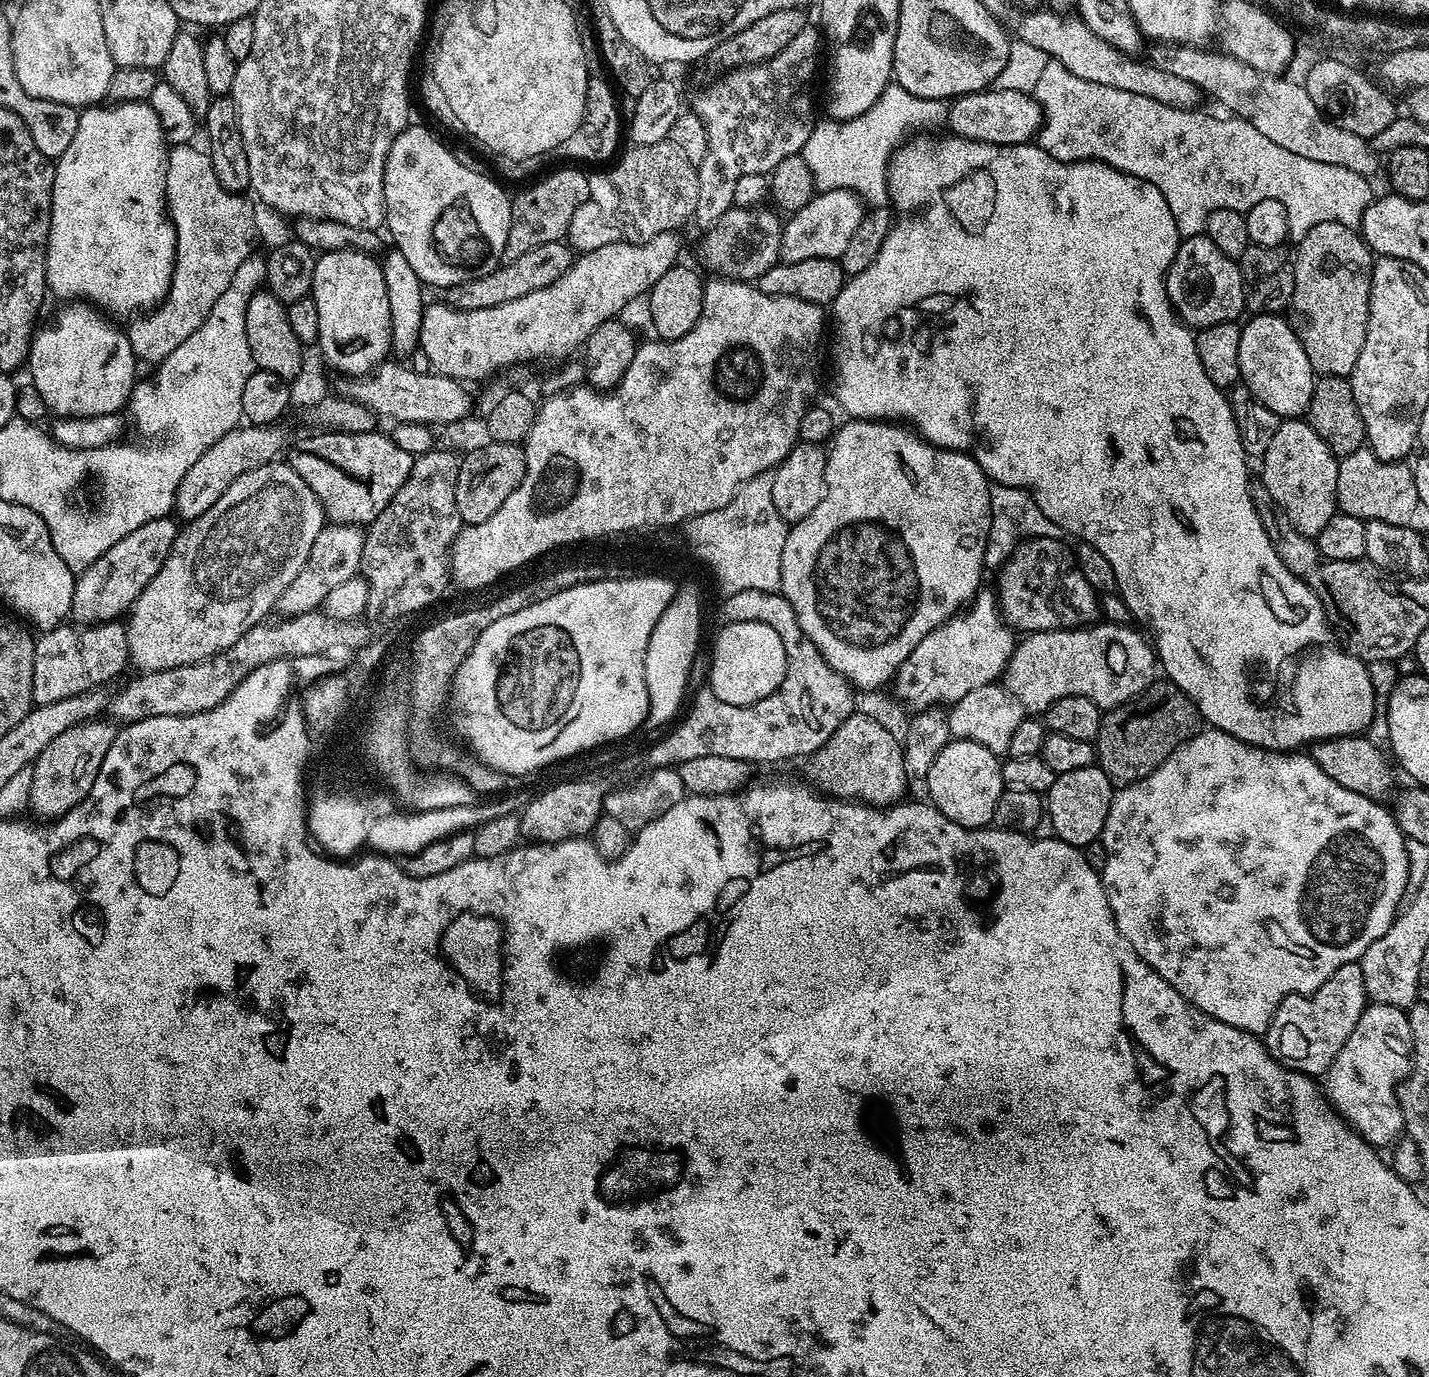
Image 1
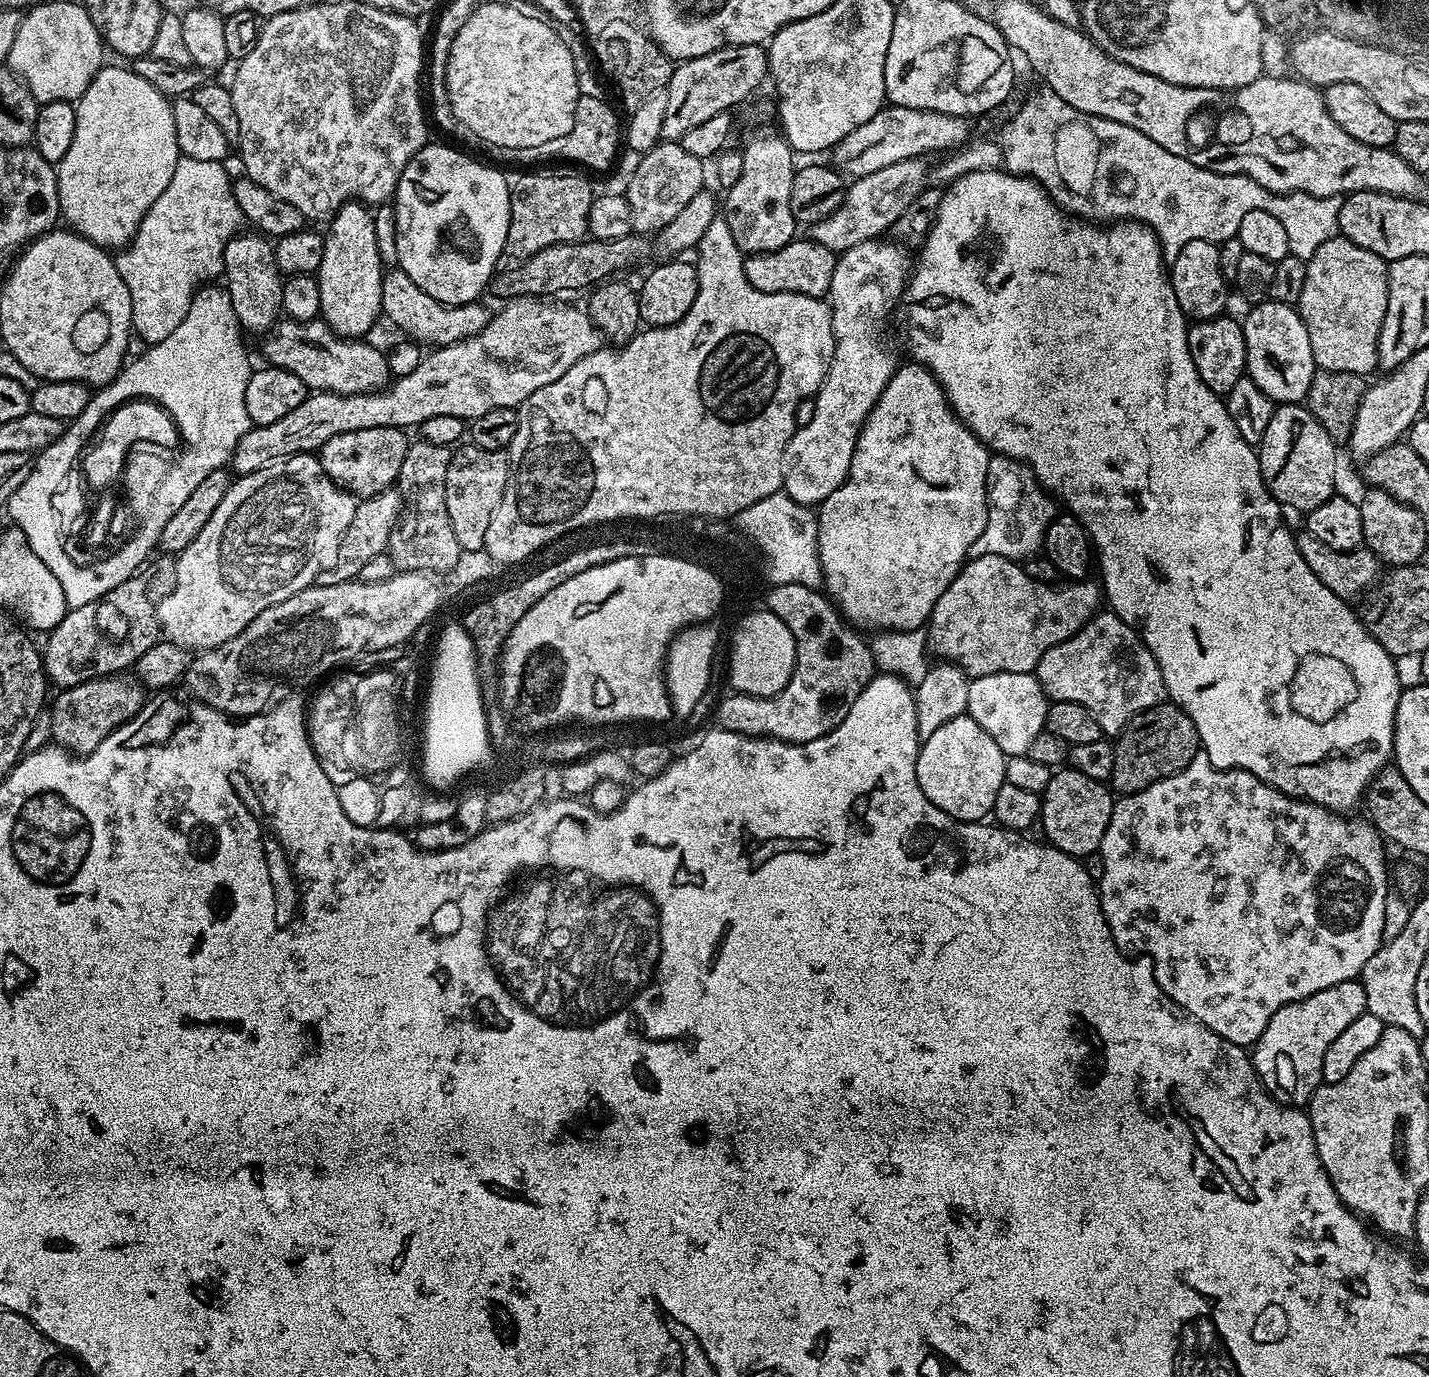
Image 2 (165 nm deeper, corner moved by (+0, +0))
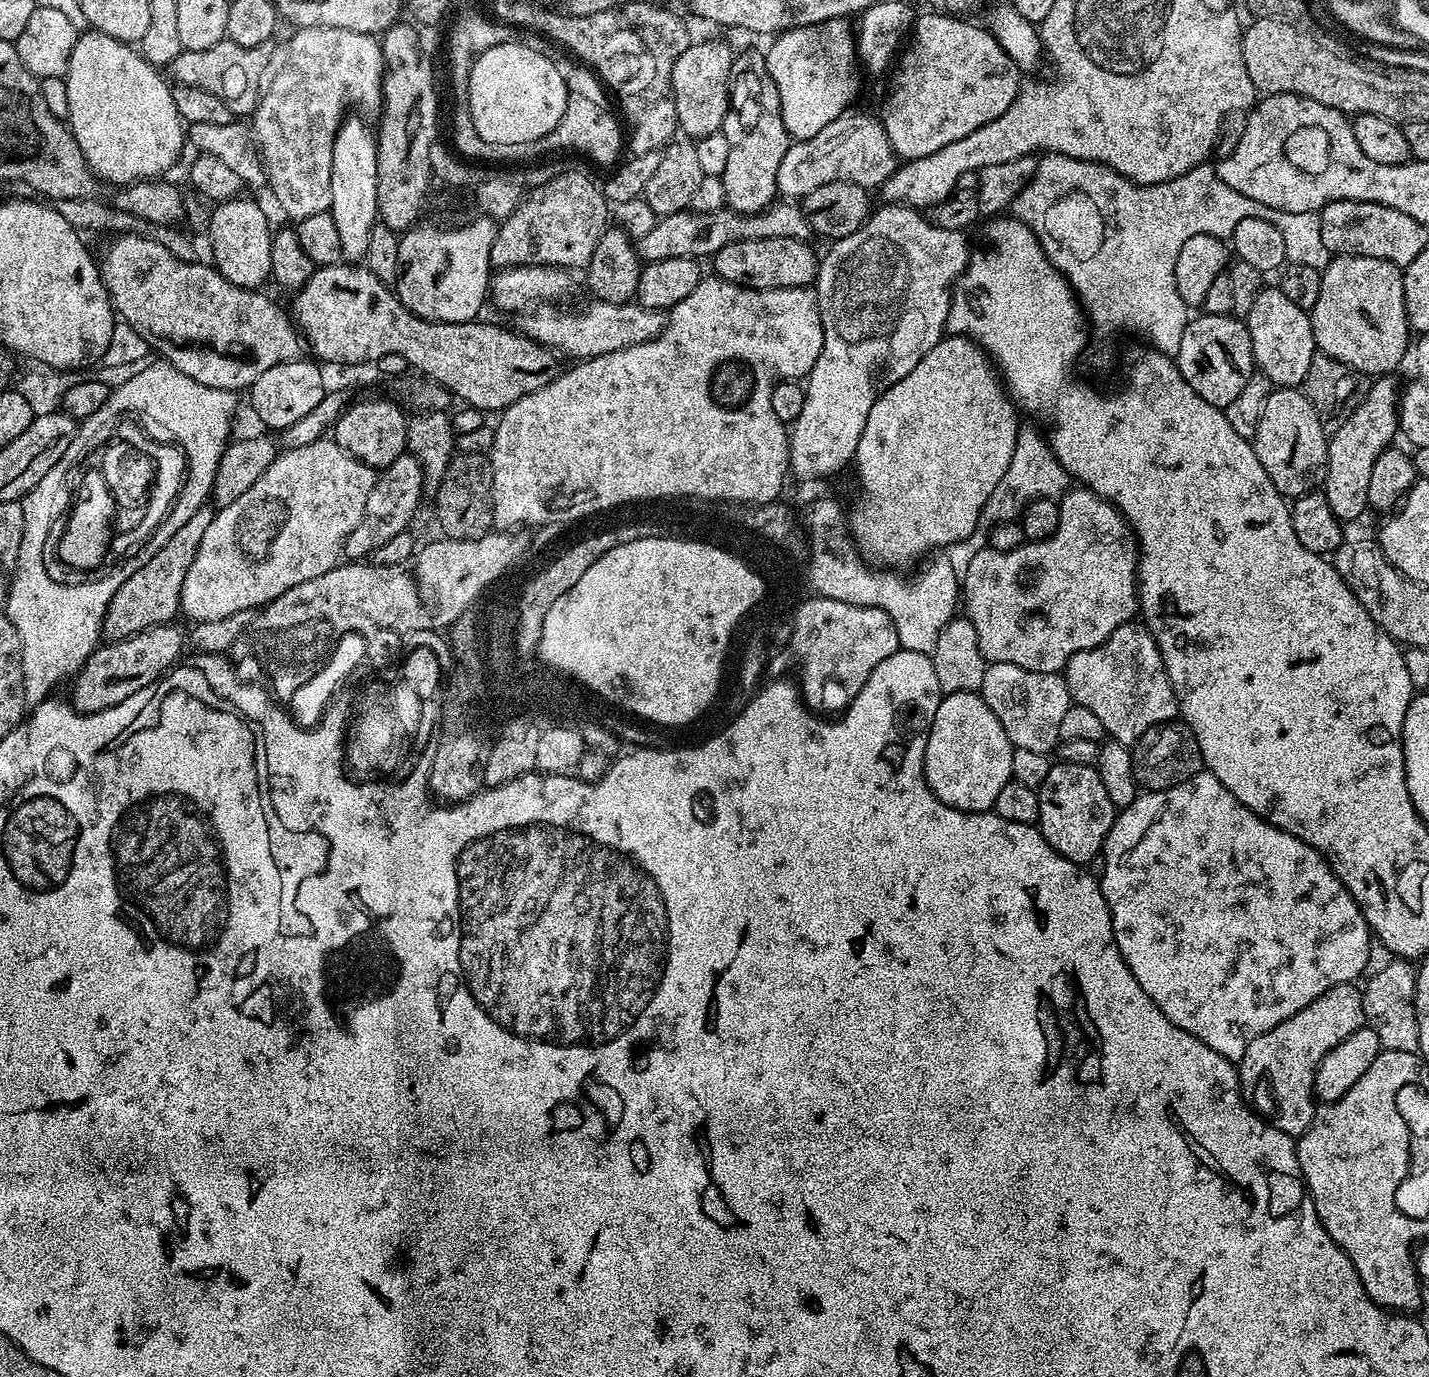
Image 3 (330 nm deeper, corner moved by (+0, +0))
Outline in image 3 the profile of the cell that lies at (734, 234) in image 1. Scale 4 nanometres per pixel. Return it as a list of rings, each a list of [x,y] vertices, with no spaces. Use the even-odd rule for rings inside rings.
[[[756,48],[746,49],[741,56],[739,53],[732,62],[732,75],[730,107],[722,129],[729,142],[729,158],[722,179],[727,207],[754,215],[777,199],[778,166],[782,166],[790,137],[782,122],[778,90],[768,73],[765,53]]]

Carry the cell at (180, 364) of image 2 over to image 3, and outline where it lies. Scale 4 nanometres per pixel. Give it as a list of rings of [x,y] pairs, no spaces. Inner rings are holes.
[[[145,363],[140,369],[145,368],[137,376],[130,377],[121,388],[113,387],[106,402],[103,402],[102,406],[94,411],[94,414],[79,421],[70,446],[66,446],[66,454],[62,454],[62,458],[58,458],[54,470],[49,470],[43,476],[42,482],[38,482],[38,486],[34,486],[25,494],[23,500],[19,501],[20,509],[24,515],[24,529],[22,530],[22,542],[18,546],[16,571],[8,586],[6,611],[14,630],[18,630],[18,638],[22,646],[25,705],[35,706],[42,703],[55,693],[52,691],[55,690],[56,684],[62,683],[64,679],[67,681],[69,678],[75,677],[81,666],[87,662],[88,655],[101,643],[104,615],[114,598],[114,594],[118,594],[118,586],[122,586],[120,580],[100,580],[100,584],[88,584],[88,588],[56,588],[56,584],[52,584],[52,580],[44,580],[44,568],[40,568],[40,544],[44,544],[44,536],[48,533],[50,509],[54,507],[54,501],[56,501],[58,482],[63,481],[65,471],[69,469],[71,464],[75,464],[76,460],[85,457],[92,440],[102,438],[106,434],[107,427],[111,425],[112,419],[121,410],[142,410],[144,420],[154,420],[156,426],[164,431],[165,437],[173,436],[180,439],[186,456],[192,456],[192,476],[187,479],[187,488],[180,497],[180,504],[174,508],[175,512],[172,513],[171,520],[168,520],[166,528],[158,533],[157,545],[165,544],[167,540],[174,538],[174,534],[178,534],[178,529],[185,522],[190,522],[190,517],[198,509],[209,503],[212,487],[218,474],[218,462],[233,435],[233,433],[231,434],[232,415],[236,412],[237,393],[202,386],[198,382],[194,382],[194,378],[179,372],[173,364],[159,363]]]

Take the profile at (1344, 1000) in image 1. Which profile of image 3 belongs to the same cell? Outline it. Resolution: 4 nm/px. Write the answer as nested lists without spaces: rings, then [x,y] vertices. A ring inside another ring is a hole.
[[[1355,983],[1339,984],[1326,990],[1326,994],[1314,998],[1314,1002],[1298,1010],[1298,1014],[1286,1018],[1286,1022],[1278,1022],[1274,1030],[1266,1030],[1266,1034],[1254,1038],[1254,1042],[1246,1046],[1246,1054],[1238,1061],[1240,1091],[1245,1101],[1279,1132],[1299,1138],[1308,1131],[1314,1111],[1313,1084],[1317,1066],[1334,1046],[1338,1046],[1344,1038],[1349,1038],[1350,1034],[1365,1027],[1364,993],[1356,987]]]

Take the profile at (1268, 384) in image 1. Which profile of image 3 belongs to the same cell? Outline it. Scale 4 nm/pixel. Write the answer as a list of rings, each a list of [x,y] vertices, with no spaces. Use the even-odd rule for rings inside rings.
[[[1268,286],[1260,291],[1258,298],[1254,298],[1254,306],[1250,306],[1246,323],[1255,367],[1266,378],[1270,378],[1273,385],[1282,388],[1303,385],[1312,357],[1318,352],[1312,333],[1311,315],[1305,309],[1294,306],[1294,302],[1290,302],[1290,298],[1286,298],[1279,287]]]

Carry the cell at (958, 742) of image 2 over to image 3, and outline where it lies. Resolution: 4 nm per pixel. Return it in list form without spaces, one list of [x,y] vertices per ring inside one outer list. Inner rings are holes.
[[[949,692],[938,706],[924,751],[924,777],[946,806],[963,812],[995,809],[1002,786],[1012,779],[1012,743],[979,692]]]

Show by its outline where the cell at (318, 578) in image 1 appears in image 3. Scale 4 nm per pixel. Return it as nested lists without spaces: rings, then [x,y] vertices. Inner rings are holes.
[[[410,454],[394,458],[394,462],[390,462],[390,466],[377,475],[374,490],[370,490],[370,498],[366,498],[362,522],[358,522],[354,530],[350,530],[350,538],[346,538],[344,543],[343,555],[352,562],[363,561],[394,535],[409,531],[408,523],[415,518],[416,511],[420,508],[420,499],[424,495],[424,471],[420,463]]]

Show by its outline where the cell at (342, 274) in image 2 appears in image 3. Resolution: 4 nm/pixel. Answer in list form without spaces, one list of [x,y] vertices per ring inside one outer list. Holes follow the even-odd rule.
[[[345,119],[334,138],[332,173],[330,174],[330,209],[338,226],[338,242],[342,242],[342,254],[348,262],[365,259],[372,237],[372,228],[378,223],[378,158],[377,137],[360,120]]]

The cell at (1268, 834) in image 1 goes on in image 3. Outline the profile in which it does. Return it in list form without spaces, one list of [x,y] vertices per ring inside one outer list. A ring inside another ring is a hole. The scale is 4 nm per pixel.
[[[1202,770],[1186,782],[1161,792],[1141,791],[1130,806],[1117,811],[1116,821],[1110,826],[1102,851],[1106,858],[1106,874],[1099,877],[1100,889],[1112,915],[1116,945],[1130,974],[1134,974],[1138,986],[1146,990],[1154,1006],[1166,1014],[1168,1023],[1186,1030],[1186,1034],[1198,1038],[1198,1042],[1210,1046],[1210,1050],[1228,1060],[1238,1062],[1254,1038],[1266,1034],[1266,1030],[1274,1030],[1278,1022],[1286,1022],[1286,1018],[1310,1006],[1310,1002],[1326,994],[1326,990],[1359,981],[1359,976],[1365,975],[1366,958],[1374,937],[1356,900],[1345,890],[1344,883],[1334,874],[1324,856],[1317,848],[1286,834],[1242,806],[1242,802],[1238,802],[1238,798],[1234,798],[1234,794],[1230,794],[1212,772]]]

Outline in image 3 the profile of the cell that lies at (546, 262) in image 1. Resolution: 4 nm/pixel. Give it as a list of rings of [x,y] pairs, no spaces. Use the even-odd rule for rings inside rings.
[[[790,200],[775,201],[763,211],[756,212],[754,215],[746,215],[729,208],[706,213],[685,210],[683,212],[675,212],[669,216],[659,217],[654,230],[650,230],[650,234],[646,234],[646,238],[639,240],[638,253],[640,260],[644,262],[665,260],[666,258],[686,258],[687,256],[703,260],[702,258],[704,257],[707,259],[715,256],[718,250],[722,250],[722,247],[728,246],[733,242],[761,240],[762,238],[797,237],[800,234],[799,231],[801,229],[804,230],[805,226],[806,221],[803,209]]]

